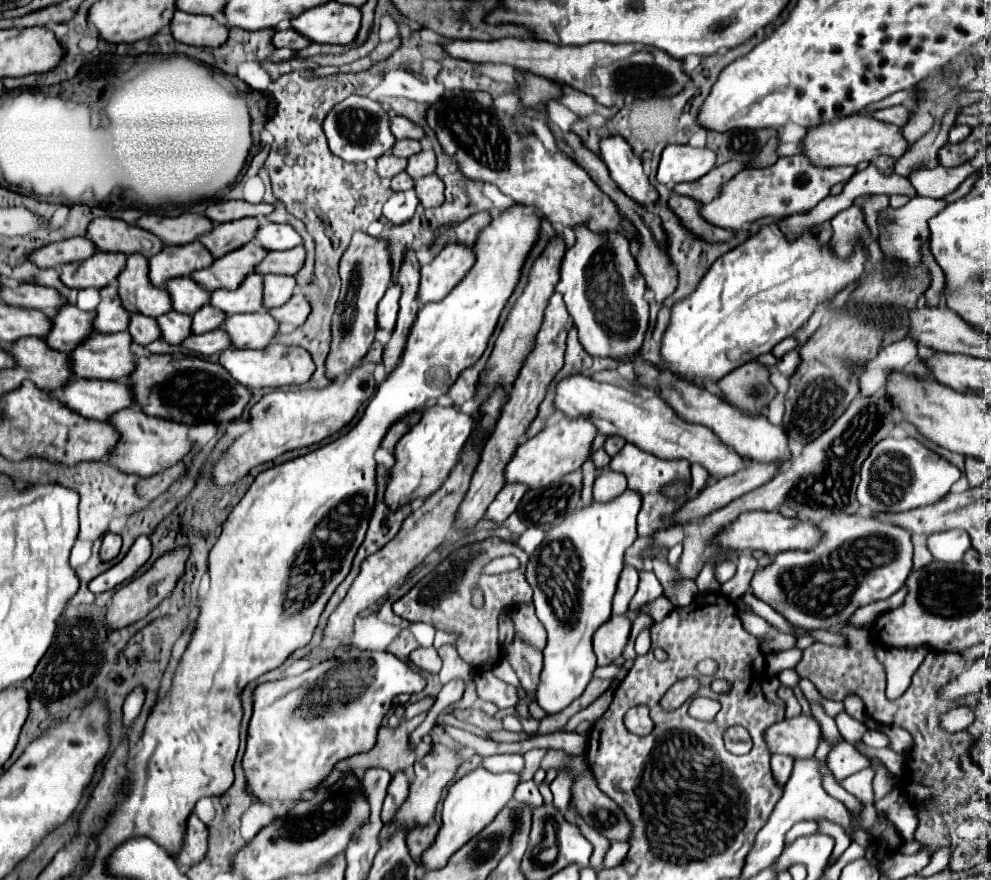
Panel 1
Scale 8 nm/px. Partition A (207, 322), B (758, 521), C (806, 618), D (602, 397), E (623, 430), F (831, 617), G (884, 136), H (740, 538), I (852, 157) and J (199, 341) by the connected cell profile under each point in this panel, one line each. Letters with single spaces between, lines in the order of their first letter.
A
B H
C F
D E
G I
J

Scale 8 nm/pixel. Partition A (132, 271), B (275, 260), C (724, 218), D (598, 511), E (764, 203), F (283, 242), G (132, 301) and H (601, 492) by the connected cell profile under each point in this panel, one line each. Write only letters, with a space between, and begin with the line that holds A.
A G
B
C E
D
F
H

